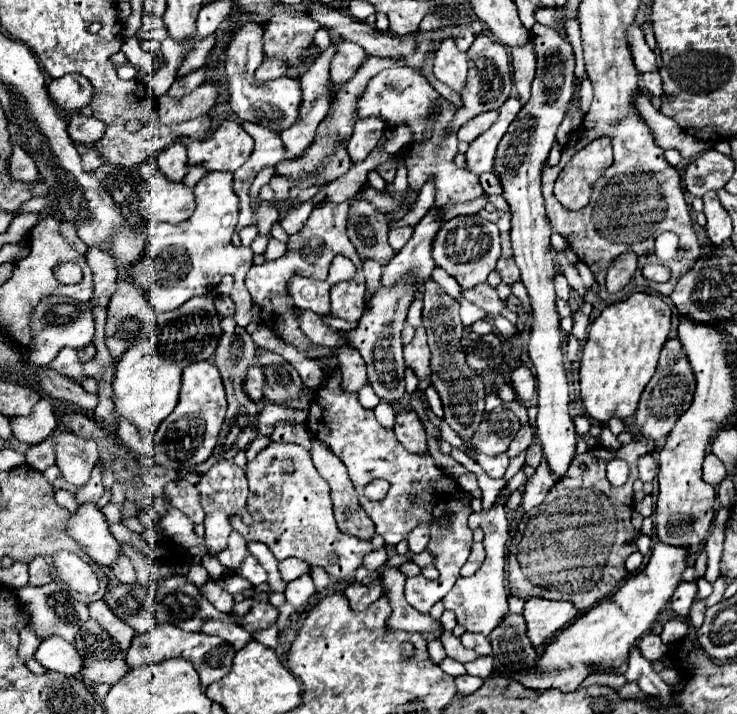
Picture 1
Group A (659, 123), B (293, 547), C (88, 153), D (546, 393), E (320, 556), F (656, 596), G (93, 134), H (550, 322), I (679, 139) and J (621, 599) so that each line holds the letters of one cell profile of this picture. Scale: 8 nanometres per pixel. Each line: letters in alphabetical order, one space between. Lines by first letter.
A I
B E
C
D H
F J
G

